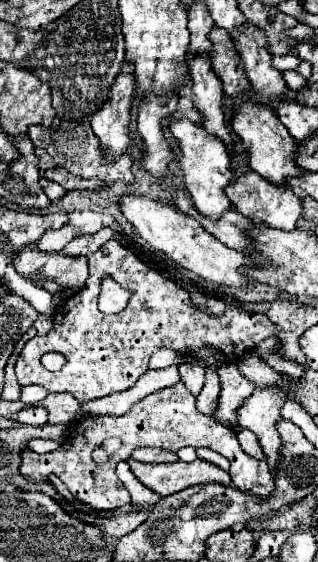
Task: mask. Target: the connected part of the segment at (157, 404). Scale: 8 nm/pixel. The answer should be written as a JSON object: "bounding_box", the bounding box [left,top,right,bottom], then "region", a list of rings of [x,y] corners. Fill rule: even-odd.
{"bounding_box":[21,385,275,511],"region":[[[173,385],[165,391],[157,391],[141,401],[137,401],[125,415],[121,417],[109,417],[109,415],[91,415],[89,419],[77,419],[69,423],[69,437],[67,441],[53,453],[37,455],[29,447],[23,447],[21,451],[21,475],[33,483],[49,481],[49,475],[55,473],[71,491],[75,499],[85,503],[87,507],[95,511],[111,511],[123,505],[131,503],[129,491],[123,487],[123,483],[115,475],[115,465],[119,461],[127,461],[131,453],[139,447],[161,447],[165,451],[179,451],[181,447],[207,447],[231,461],[231,481],[233,487],[257,497],[259,501],[265,501],[273,495],[275,483],[273,475],[269,471],[267,461],[257,461],[249,457],[235,435],[235,429],[203,415],[195,407],[195,395],[189,393],[185,385]],[[107,437],[121,437],[123,445],[121,449],[107,459],[105,463],[95,463],[91,453],[97,449]]]}

